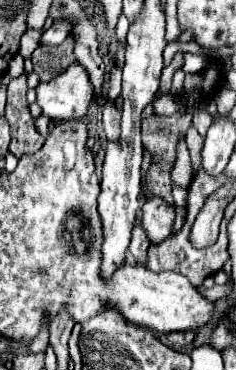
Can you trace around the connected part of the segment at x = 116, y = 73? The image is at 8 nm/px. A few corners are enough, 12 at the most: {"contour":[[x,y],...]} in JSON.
{"contour":[[120,69],[110,71],[108,99],[114,101],[120,95]]}

